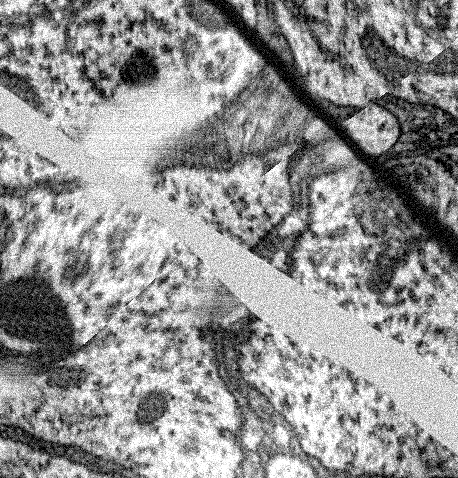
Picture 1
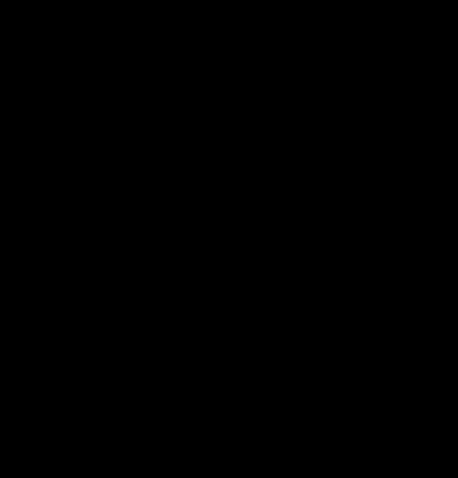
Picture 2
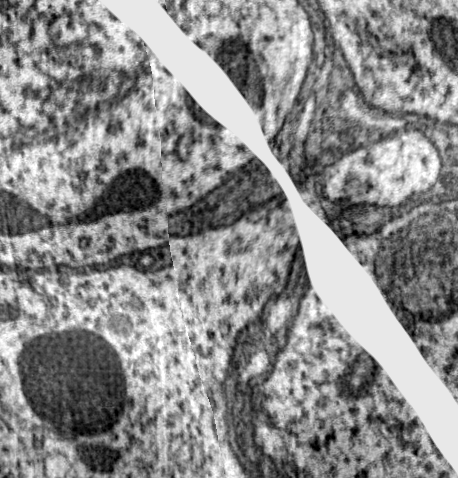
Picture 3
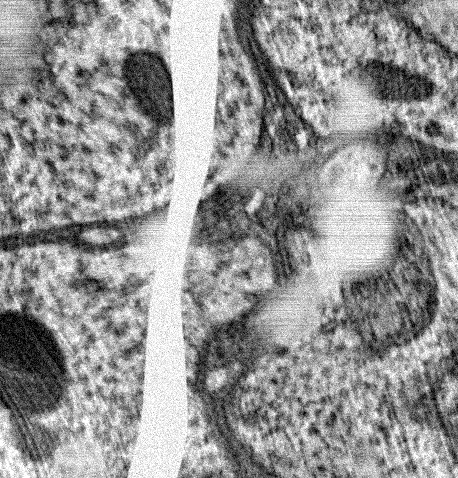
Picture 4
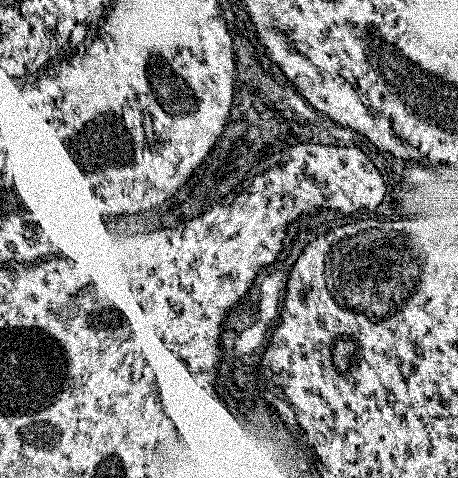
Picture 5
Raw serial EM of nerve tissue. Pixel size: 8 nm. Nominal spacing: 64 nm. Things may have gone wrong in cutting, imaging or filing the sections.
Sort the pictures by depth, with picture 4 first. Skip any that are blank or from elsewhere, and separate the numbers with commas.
4, 1, 3, 5

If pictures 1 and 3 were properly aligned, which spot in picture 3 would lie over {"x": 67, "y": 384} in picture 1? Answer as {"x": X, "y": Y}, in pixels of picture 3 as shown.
{"x": 91, "y": 464}

